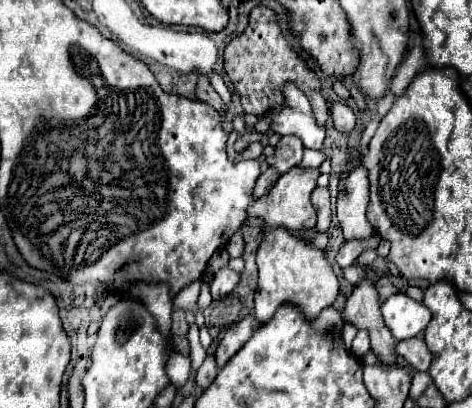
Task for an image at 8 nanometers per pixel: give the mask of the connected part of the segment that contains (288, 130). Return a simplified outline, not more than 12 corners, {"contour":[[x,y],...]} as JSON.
{"contour":[[284,86],[286,104],[270,118],[270,132],[298,136],[320,150],[324,128],[314,122],[308,98]]}

